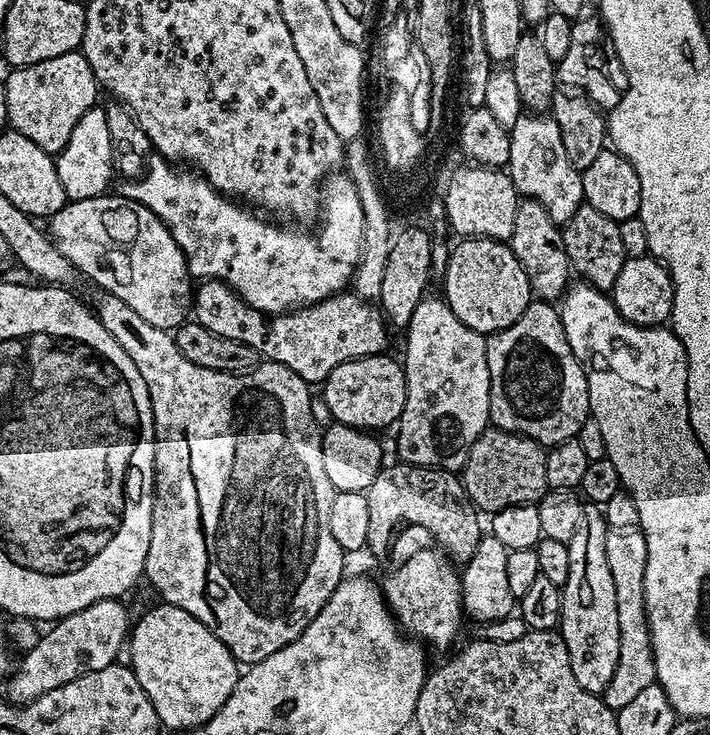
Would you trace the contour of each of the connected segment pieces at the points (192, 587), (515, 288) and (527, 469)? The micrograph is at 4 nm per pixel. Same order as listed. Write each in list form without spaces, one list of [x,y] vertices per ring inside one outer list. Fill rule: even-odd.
[[[107,294],[99,297],[101,300],[94,304],[94,311],[100,317],[102,326],[130,354],[130,362],[138,366],[138,374],[146,382],[146,390],[150,394],[150,406],[156,431],[156,483],[152,494],[152,525],[150,526],[150,550],[146,552],[144,576],[160,591],[159,599],[166,604],[173,604],[186,614],[194,614],[198,622],[202,622],[230,650],[232,657],[244,666],[262,662],[262,658],[270,658],[282,646],[294,642],[310,626],[310,622],[326,606],[330,594],[345,579],[344,559],[346,553],[334,542],[334,534],[330,534],[330,502],[334,489],[330,478],[326,478],[326,468],[322,466],[321,429],[318,427],[312,406],[313,389],[294,370],[281,364],[261,362],[249,372],[230,374],[218,370],[206,370],[202,366],[194,366],[182,350],[178,350],[175,335],[169,329],[150,326],[146,318],[140,317],[122,298],[114,298]]]
[[[485,236],[464,238],[460,244],[452,244],[448,254],[448,264],[444,267],[443,299],[448,301],[450,310],[458,314],[470,330],[481,334],[491,334],[506,330],[518,318],[522,310],[532,303],[534,293],[526,278],[526,270],[505,241],[491,240]]]
[[[489,427],[470,446],[462,479],[468,497],[485,513],[491,514],[515,504],[536,504],[549,491],[545,449],[525,436]]]

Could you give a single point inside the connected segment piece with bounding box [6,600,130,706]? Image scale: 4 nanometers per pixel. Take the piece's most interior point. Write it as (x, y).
(91, 639)

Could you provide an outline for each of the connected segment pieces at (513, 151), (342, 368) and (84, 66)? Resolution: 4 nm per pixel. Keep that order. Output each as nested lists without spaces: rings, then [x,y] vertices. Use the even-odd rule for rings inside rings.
[[[521,114],[518,122],[514,122],[510,129],[510,158],[506,171],[517,193],[540,201],[556,224],[565,224],[585,203],[582,172],[567,158],[558,122],[551,115]]]
[[[388,355],[354,358],[330,370],[322,385],[322,403],[330,410],[335,423],[361,430],[376,430],[372,428],[391,429],[399,421],[406,406],[406,374],[403,363]]]
[[[83,51],[58,54],[58,58],[46,58],[34,66],[12,68],[8,81],[2,84],[6,94],[6,110],[9,125],[21,132],[34,146],[49,154],[58,154],[70,142],[78,118],[86,114],[97,103],[98,85],[90,62],[86,62]]]

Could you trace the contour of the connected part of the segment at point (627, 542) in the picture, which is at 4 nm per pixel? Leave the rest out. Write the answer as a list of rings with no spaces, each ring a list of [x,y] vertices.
[[[639,527],[609,528],[606,538],[606,562],[614,574],[614,594],[618,594],[618,666],[606,686],[602,699],[607,708],[627,706],[646,686],[656,683],[656,663],[652,634],[648,629],[646,608],[646,538]]]

